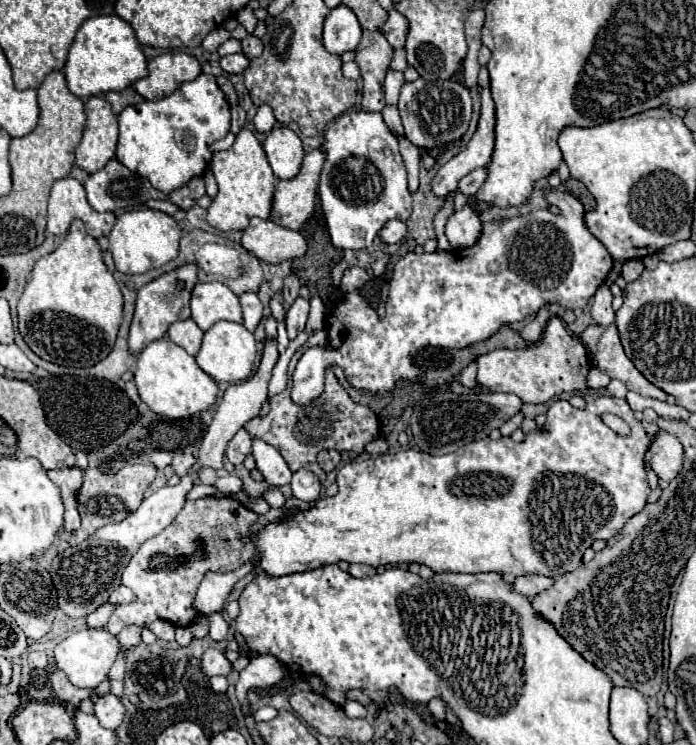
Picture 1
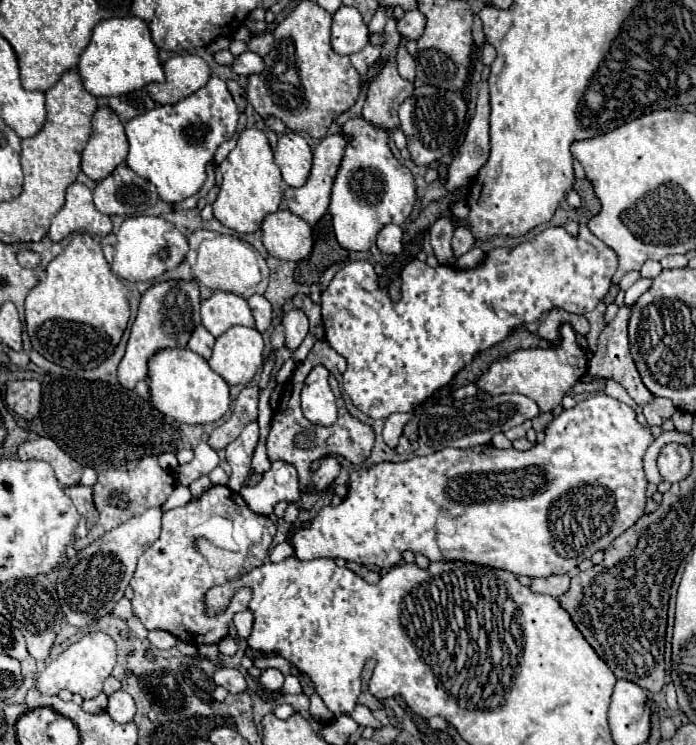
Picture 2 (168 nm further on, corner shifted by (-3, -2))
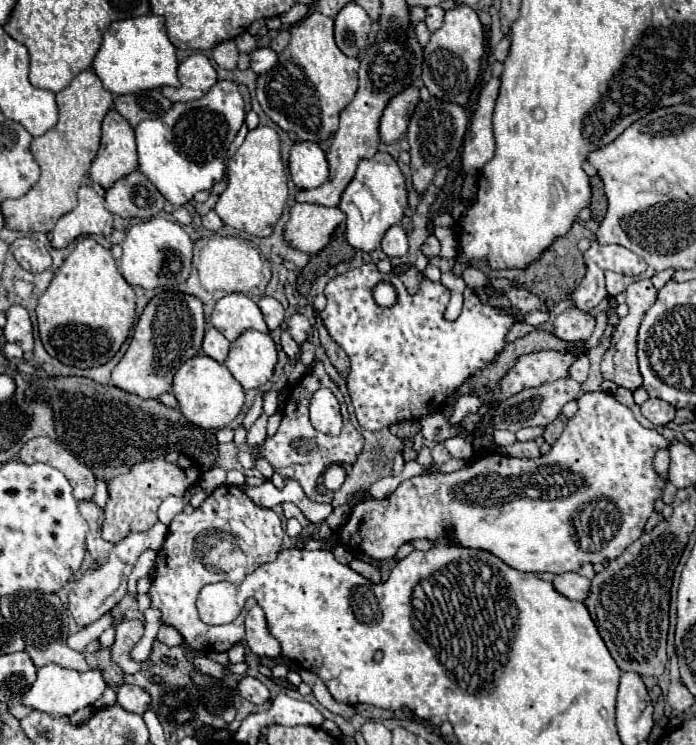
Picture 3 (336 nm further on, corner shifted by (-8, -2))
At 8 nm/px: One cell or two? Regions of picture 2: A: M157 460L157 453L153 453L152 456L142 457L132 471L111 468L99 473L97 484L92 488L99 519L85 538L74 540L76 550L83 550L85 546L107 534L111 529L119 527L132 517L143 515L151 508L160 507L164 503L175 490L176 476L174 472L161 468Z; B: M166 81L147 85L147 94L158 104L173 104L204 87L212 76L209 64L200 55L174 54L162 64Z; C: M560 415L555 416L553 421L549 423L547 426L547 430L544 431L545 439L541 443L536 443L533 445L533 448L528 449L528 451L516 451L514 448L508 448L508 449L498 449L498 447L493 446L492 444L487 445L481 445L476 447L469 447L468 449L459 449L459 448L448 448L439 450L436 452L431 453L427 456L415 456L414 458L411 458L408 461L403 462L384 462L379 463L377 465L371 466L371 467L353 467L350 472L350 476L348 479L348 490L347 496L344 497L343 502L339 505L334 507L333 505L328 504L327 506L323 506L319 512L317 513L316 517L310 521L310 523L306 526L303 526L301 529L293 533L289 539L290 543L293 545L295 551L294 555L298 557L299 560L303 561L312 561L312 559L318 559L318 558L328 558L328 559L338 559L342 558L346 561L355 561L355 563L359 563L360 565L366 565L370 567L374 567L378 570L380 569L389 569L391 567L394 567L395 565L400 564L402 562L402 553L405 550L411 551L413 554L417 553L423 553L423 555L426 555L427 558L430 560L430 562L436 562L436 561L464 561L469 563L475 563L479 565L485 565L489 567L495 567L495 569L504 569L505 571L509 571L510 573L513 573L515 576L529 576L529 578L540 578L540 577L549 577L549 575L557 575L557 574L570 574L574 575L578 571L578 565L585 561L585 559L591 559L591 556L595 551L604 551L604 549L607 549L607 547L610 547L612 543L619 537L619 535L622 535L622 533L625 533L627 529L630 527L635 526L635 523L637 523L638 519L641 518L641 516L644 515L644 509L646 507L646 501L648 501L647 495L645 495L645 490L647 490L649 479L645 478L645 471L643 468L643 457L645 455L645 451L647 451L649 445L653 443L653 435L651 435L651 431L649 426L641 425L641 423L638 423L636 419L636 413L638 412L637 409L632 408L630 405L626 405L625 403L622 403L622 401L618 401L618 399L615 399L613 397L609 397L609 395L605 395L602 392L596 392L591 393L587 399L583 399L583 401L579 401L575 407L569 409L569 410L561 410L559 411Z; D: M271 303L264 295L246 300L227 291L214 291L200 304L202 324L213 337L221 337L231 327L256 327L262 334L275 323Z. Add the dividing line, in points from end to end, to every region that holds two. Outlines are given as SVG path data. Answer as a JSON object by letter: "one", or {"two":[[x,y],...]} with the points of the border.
{"A":"one","B":"one","C":"one","D":{"two":[[248,300],[247,303],[251,309],[255,325]]}}

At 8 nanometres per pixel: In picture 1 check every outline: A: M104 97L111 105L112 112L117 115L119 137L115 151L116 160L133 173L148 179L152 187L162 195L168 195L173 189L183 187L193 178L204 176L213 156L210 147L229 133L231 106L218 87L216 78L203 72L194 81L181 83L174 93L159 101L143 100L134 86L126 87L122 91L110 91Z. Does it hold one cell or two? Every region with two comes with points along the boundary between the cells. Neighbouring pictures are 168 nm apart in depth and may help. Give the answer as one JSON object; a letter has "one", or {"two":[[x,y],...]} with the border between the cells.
{"A":{"two":[[143,100],[130,104],[119,116]]}}

